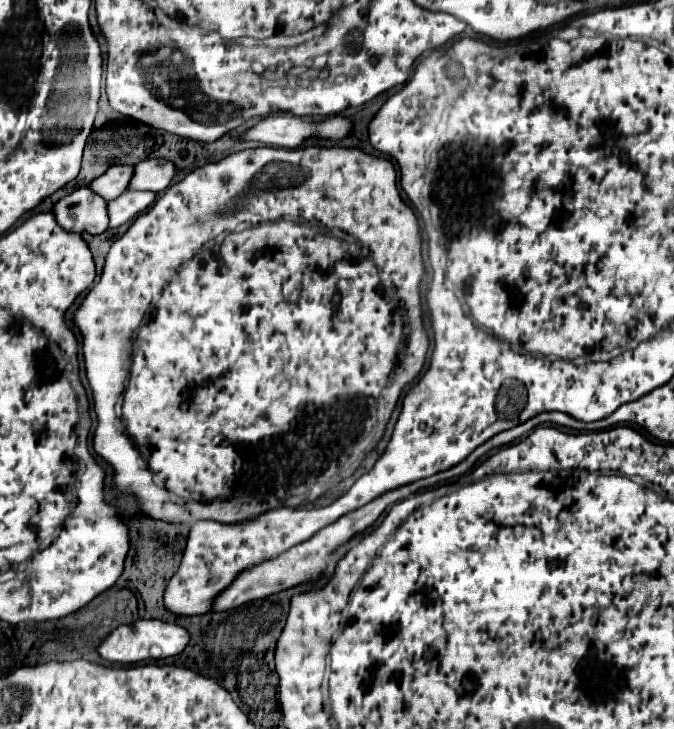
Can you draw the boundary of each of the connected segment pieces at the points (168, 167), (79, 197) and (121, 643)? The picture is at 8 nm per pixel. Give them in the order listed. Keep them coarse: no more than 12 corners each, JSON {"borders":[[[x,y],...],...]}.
{"borders":[[[163,158],[135,166],[127,190],[161,192],[175,166]],[[77,188],[53,206],[61,228],[75,234],[107,230],[107,202]],[[161,620],[115,628],[97,646],[103,660],[149,660],[149,644],[163,656],[183,652],[189,632]]]}

